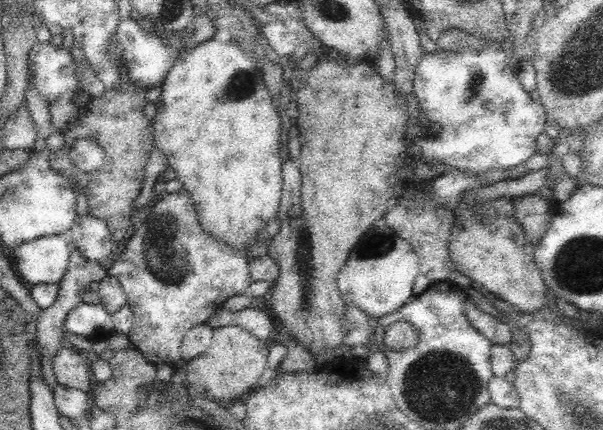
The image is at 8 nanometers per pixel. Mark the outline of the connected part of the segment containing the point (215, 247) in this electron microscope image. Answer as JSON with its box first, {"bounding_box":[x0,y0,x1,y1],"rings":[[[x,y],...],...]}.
{"bounding_box":[107,189,252,366],"rings":[[[183,189],[168,193],[153,204],[151,213],[126,241],[124,253],[107,269],[107,274],[120,281],[126,303],[133,310],[133,327],[128,333],[131,346],[141,352],[149,363],[173,366],[175,361],[181,359],[181,339],[189,326],[207,324],[209,317],[222,307],[228,297],[245,294],[252,282],[249,258],[236,253],[229,244],[209,236],[198,217],[189,193]]]}

